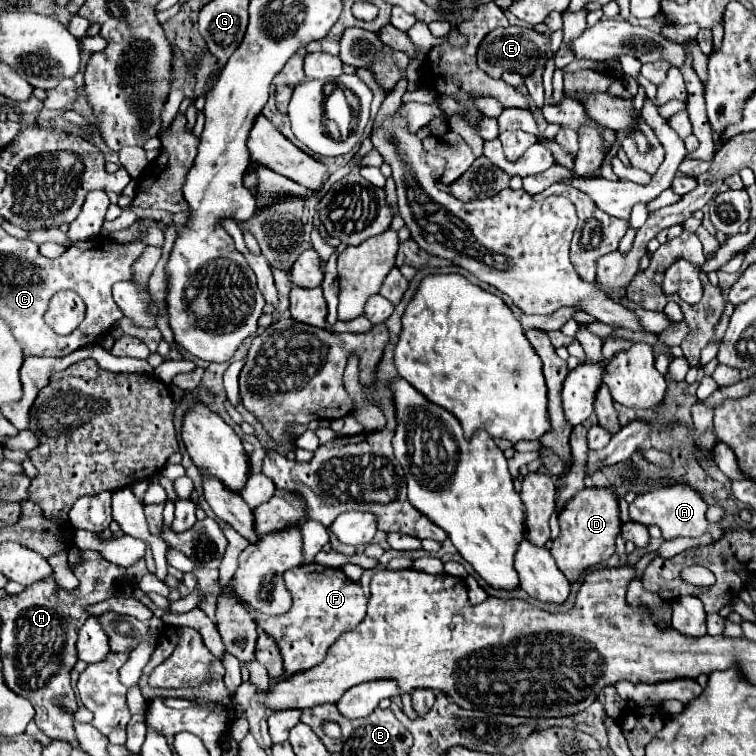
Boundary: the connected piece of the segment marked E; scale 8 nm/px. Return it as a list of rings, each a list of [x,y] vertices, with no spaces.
[[[521,26],[497,28],[489,32],[479,46],[477,54],[479,68],[493,78],[501,78],[503,72],[517,72],[521,76],[529,76],[537,70],[537,66],[543,66],[547,62],[547,44],[549,34],[541,34],[533,28],[521,28]]]

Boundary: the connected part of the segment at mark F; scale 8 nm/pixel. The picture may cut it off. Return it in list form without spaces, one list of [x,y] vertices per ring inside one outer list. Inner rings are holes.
[[[321,564],[291,568],[283,574],[283,582],[293,598],[289,612],[279,616],[265,616],[249,604],[245,604],[245,608],[253,614],[257,626],[263,628],[263,632],[277,642],[283,656],[285,674],[293,676],[301,670],[317,666],[325,658],[327,648],[363,620],[367,610],[367,598],[363,596],[361,586],[349,580],[339,568],[327,568]]]

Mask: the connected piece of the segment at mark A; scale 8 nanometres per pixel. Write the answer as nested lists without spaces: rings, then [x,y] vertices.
[[[671,484],[671,486],[663,486],[657,488],[653,492],[645,492],[639,494],[633,504],[629,504],[629,514],[631,520],[639,522],[639,524],[657,524],[663,530],[663,538],[665,540],[673,540],[677,536],[691,536],[691,538],[699,538],[705,533],[710,533],[714,542],[721,540],[724,536],[724,528],[721,525],[715,525],[707,520],[707,504],[701,498],[701,494],[691,486],[683,486],[683,484]]]

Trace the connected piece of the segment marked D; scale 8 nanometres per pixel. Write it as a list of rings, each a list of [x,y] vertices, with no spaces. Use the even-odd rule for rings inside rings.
[[[583,488],[579,490],[559,512],[561,532],[551,544],[551,554],[557,562],[557,568],[569,578],[579,580],[581,572],[589,566],[595,566],[603,560],[609,560],[615,554],[615,538],[621,532],[619,520],[619,502],[617,494],[611,488]]]

